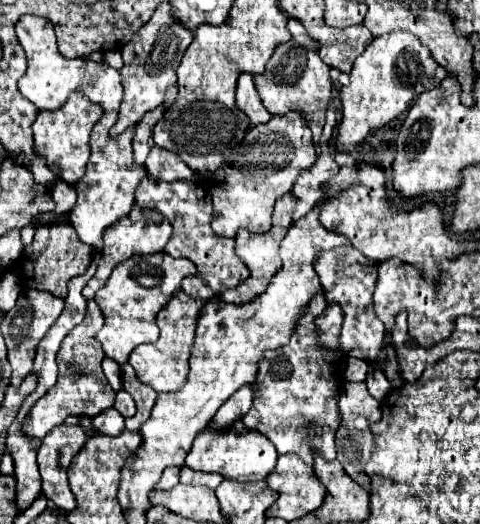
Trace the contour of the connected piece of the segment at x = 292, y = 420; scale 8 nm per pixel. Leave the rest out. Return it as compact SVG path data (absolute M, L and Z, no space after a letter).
M319 292L301 316L291 342L283 348L265 352L255 380L259 394L243 418L243 424L265 434L279 454L293 452L309 466L313 466L315 452L325 460L335 460L335 432L341 426L337 396L343 356L335 354L335 350L323 350L323 346L319 346L319 334L315 334L315 316L325 308L327 300Z

